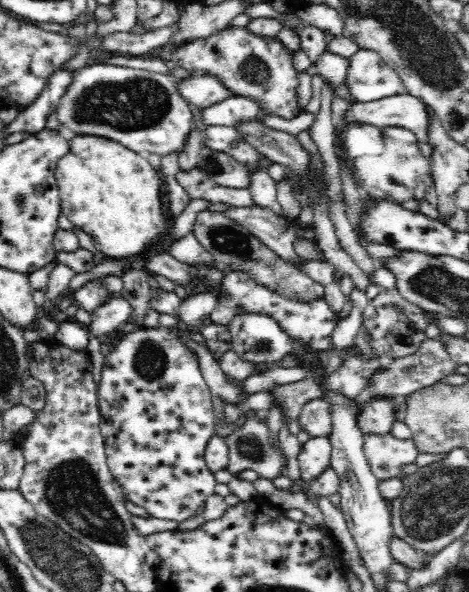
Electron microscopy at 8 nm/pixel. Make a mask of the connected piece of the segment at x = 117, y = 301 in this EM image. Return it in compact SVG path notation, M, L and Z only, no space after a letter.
M115 293L91 315L88 331L97 338L104 339L112 331L120 329L133 317L130 303L119 293Z

